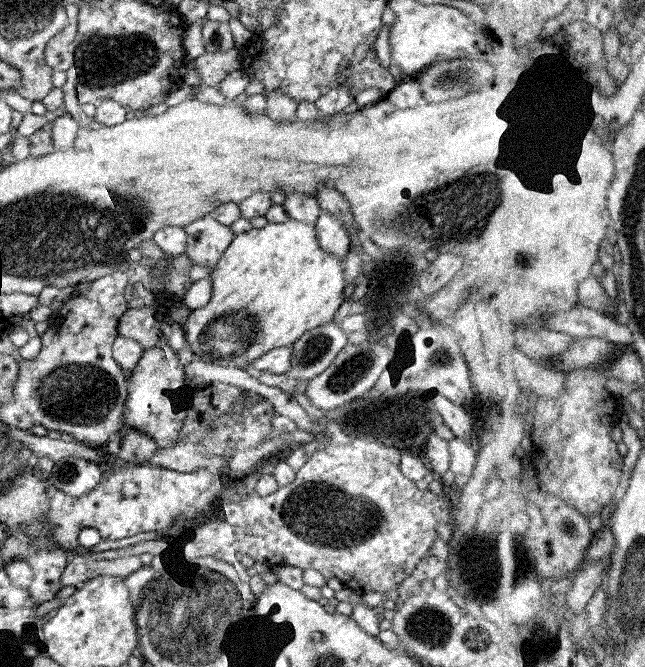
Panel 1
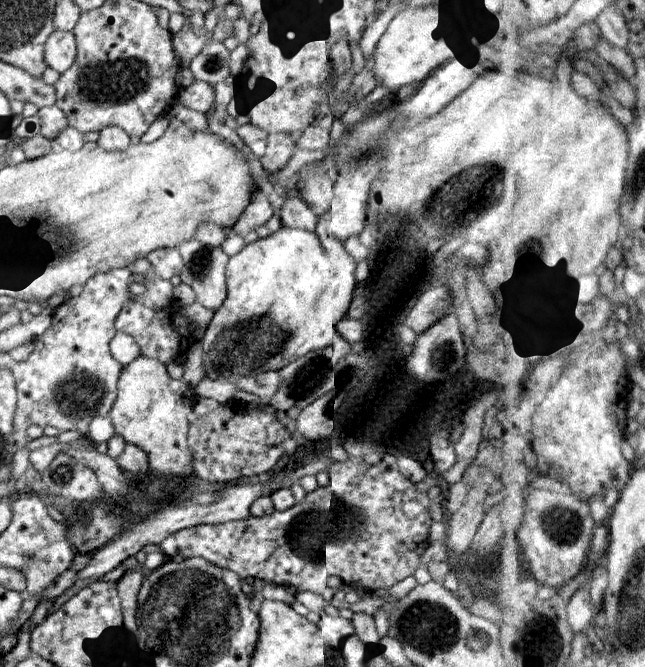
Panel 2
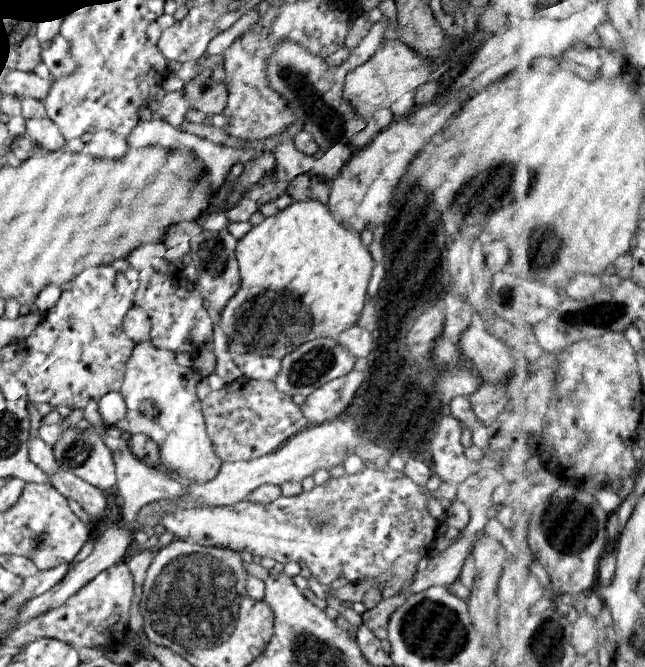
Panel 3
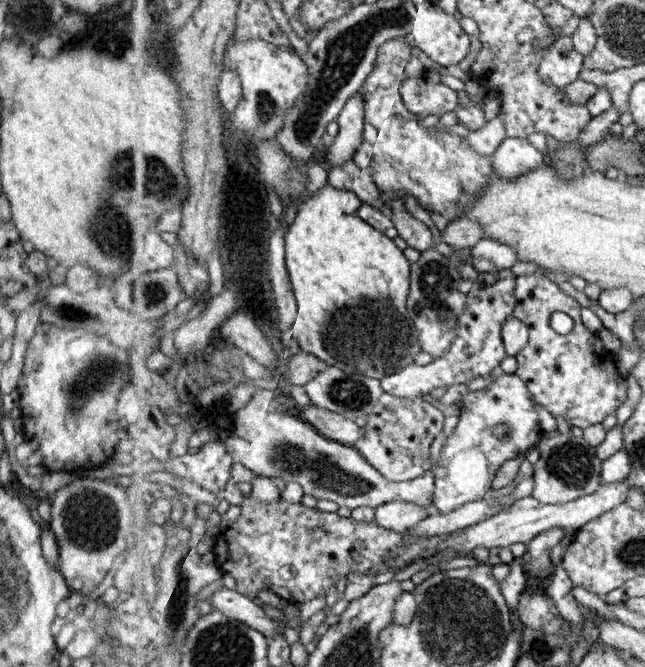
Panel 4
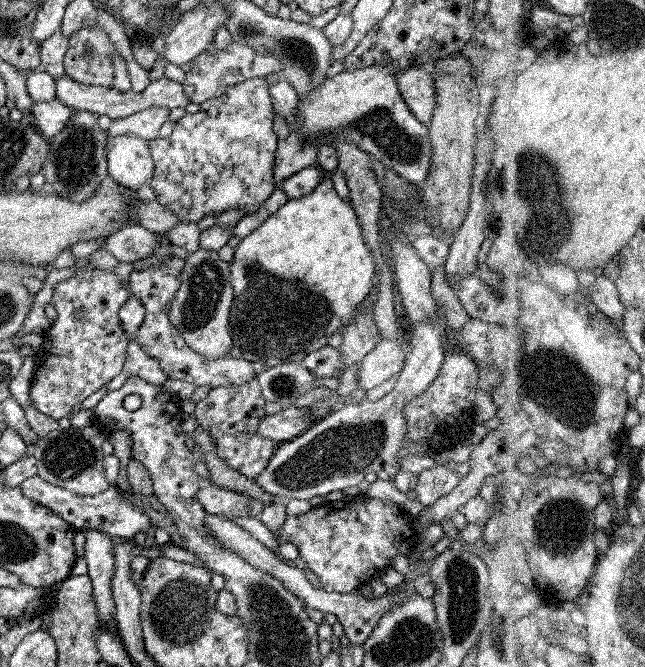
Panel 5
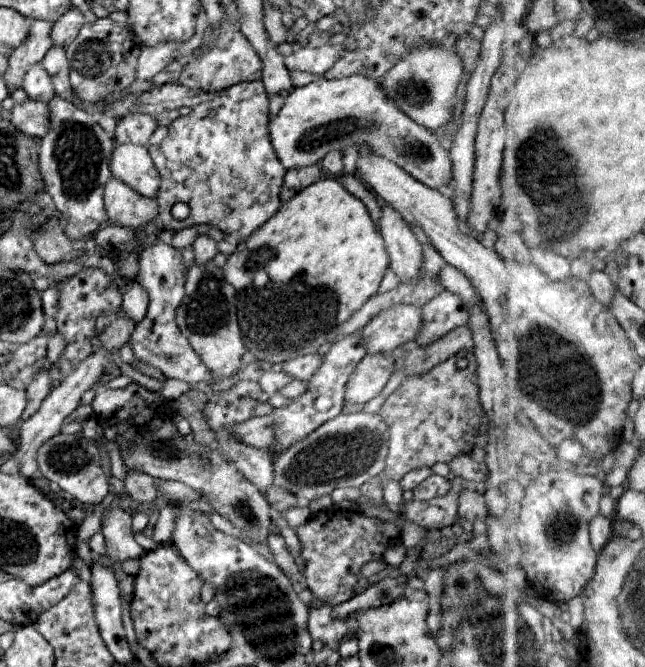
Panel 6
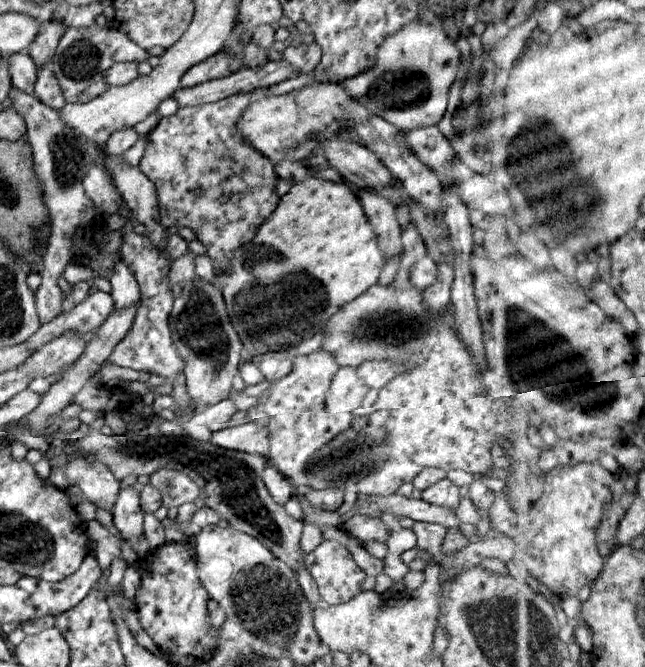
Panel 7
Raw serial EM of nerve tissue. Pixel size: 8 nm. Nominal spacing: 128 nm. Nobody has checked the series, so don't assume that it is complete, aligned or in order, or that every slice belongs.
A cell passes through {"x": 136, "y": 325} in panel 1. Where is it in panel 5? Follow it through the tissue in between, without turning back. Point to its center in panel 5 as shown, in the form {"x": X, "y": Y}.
{"x": 156, "y": 288}

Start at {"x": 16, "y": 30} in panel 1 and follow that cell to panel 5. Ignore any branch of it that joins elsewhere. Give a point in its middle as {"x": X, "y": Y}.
{"x": 7, "y": 36}

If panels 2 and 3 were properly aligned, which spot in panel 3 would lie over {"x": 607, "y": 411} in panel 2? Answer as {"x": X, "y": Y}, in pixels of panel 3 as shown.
{"x": 618, "y": 413}

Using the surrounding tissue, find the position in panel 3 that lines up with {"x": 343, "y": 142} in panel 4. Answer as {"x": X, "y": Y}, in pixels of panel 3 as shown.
{"x": 294, "y": 161}

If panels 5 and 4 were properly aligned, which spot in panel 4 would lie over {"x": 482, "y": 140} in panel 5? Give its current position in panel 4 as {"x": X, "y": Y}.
{"x": 166, "y": 129}

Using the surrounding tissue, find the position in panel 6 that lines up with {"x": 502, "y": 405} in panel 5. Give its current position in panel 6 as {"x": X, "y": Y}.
{"x": 502, "y": 405}

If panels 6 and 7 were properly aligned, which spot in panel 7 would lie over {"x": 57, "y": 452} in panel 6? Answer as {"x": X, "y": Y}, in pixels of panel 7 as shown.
{"x": 69, "y": 451}

